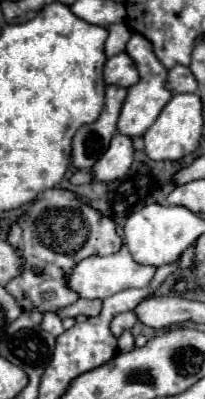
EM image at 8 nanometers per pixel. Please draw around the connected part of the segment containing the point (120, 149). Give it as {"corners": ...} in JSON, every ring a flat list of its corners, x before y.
{"corners":[[115,134,109,150,97,160,97,164,91,170,95,174,95,180,111,182,123,178,129,166,133,164,133,154,135,154,133,138,125,134]]}

